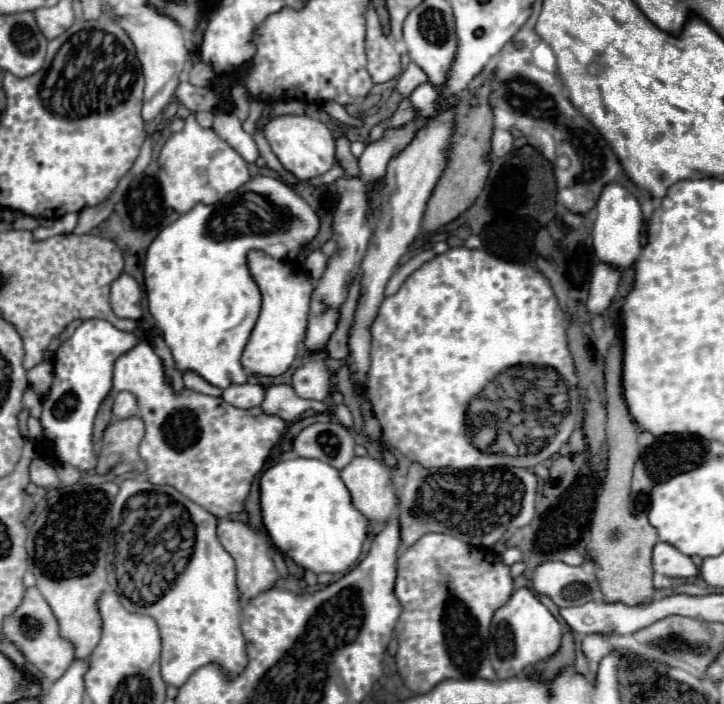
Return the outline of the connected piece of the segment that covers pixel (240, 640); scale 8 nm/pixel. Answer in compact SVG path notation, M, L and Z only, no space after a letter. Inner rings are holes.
M182 500L182 504L186 504L190 520L194 520L194 532L198 532L194 560L190 560L190 568L186 568L186 572L182 572L182 576L178 576L178 580L166 590L166 596L146 608L136 608L138 614L156 620L162 636L162 678L176 688L180 688L194 670L206 664L218 664L228 678L236 678L246 668L246 642L240 632L242 604L238 602L236 568L232 556L216 536L218 518L192 500Z

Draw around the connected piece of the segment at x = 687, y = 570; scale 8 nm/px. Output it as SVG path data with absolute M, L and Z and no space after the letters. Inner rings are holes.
M658 542L654 546L652 566L654 566L654 572L664 574L668 578L690 578L698 574L698 568L694 566L694 562L666 542Z

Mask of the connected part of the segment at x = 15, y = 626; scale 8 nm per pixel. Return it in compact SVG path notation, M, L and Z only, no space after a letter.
M28 588L24 594L22 604L4 618L2 624L2 638L10 644L14 644L24 658L38 668L38 672L48 678L48 682L56 682L72 664L74 652L70 652L70 644L58 636L58 622L54 620L54 614L50 612L50 606L46 600L42 600L42 594L36 588Z

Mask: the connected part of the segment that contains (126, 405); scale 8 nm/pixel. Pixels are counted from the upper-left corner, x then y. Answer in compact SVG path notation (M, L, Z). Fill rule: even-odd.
M120 392L114 396L114 406L112 406L114 420L136 416L136 412L138 412L138 406L136 406L134 396L130 396L130 392Z

